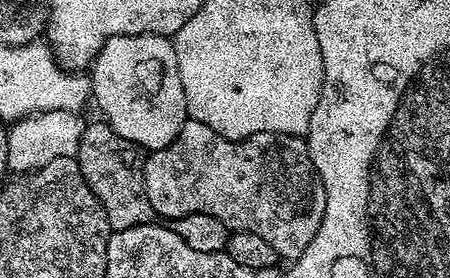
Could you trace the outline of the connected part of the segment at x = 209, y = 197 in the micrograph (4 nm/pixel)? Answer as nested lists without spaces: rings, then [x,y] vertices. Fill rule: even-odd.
[[[188,118],[183,129],[167,145],[144,156],[145,188],[147,197],[162,220],[207,213],[229,227],[230,232],[246,231],[264,237],[275,248],[278,257],[285,261],[298,259],[311,245],[311,237],[319,233],[325,212],[325,190],[309,156],[309,144],[296,135],[262,133],[252,139],[228,139],[215,129]]]

